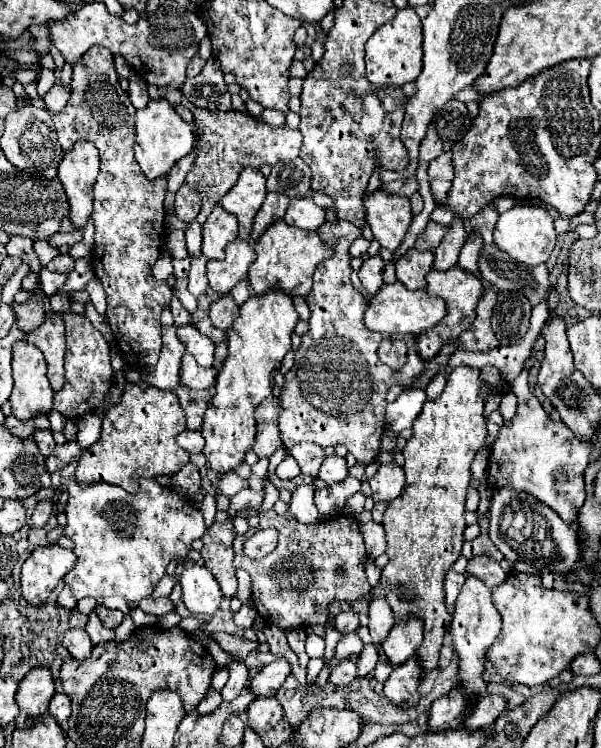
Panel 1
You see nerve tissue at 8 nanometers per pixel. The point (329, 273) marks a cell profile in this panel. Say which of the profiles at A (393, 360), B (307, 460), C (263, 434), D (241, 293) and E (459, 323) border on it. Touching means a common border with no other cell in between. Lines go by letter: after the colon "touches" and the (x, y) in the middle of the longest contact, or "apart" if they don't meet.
A: touches (384, 362)
B: touches (309, 442)
C: touches (277, 422)
D: apart
E: touches (416, 350)

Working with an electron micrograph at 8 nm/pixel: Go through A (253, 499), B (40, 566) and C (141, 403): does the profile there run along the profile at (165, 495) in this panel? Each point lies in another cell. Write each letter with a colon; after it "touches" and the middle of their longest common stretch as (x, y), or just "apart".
A: apart
B: touches (75, 563)
C: touches (115, 484)

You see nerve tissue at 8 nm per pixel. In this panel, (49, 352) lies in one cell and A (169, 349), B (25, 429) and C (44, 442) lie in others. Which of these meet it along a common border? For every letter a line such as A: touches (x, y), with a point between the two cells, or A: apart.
A: apart
B: apart
C: apart

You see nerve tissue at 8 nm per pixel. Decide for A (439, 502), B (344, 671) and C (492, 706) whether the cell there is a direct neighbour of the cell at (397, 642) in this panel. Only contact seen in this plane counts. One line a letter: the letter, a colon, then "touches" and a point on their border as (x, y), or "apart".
A: touches (422, 629)
B: apart
C: apart

